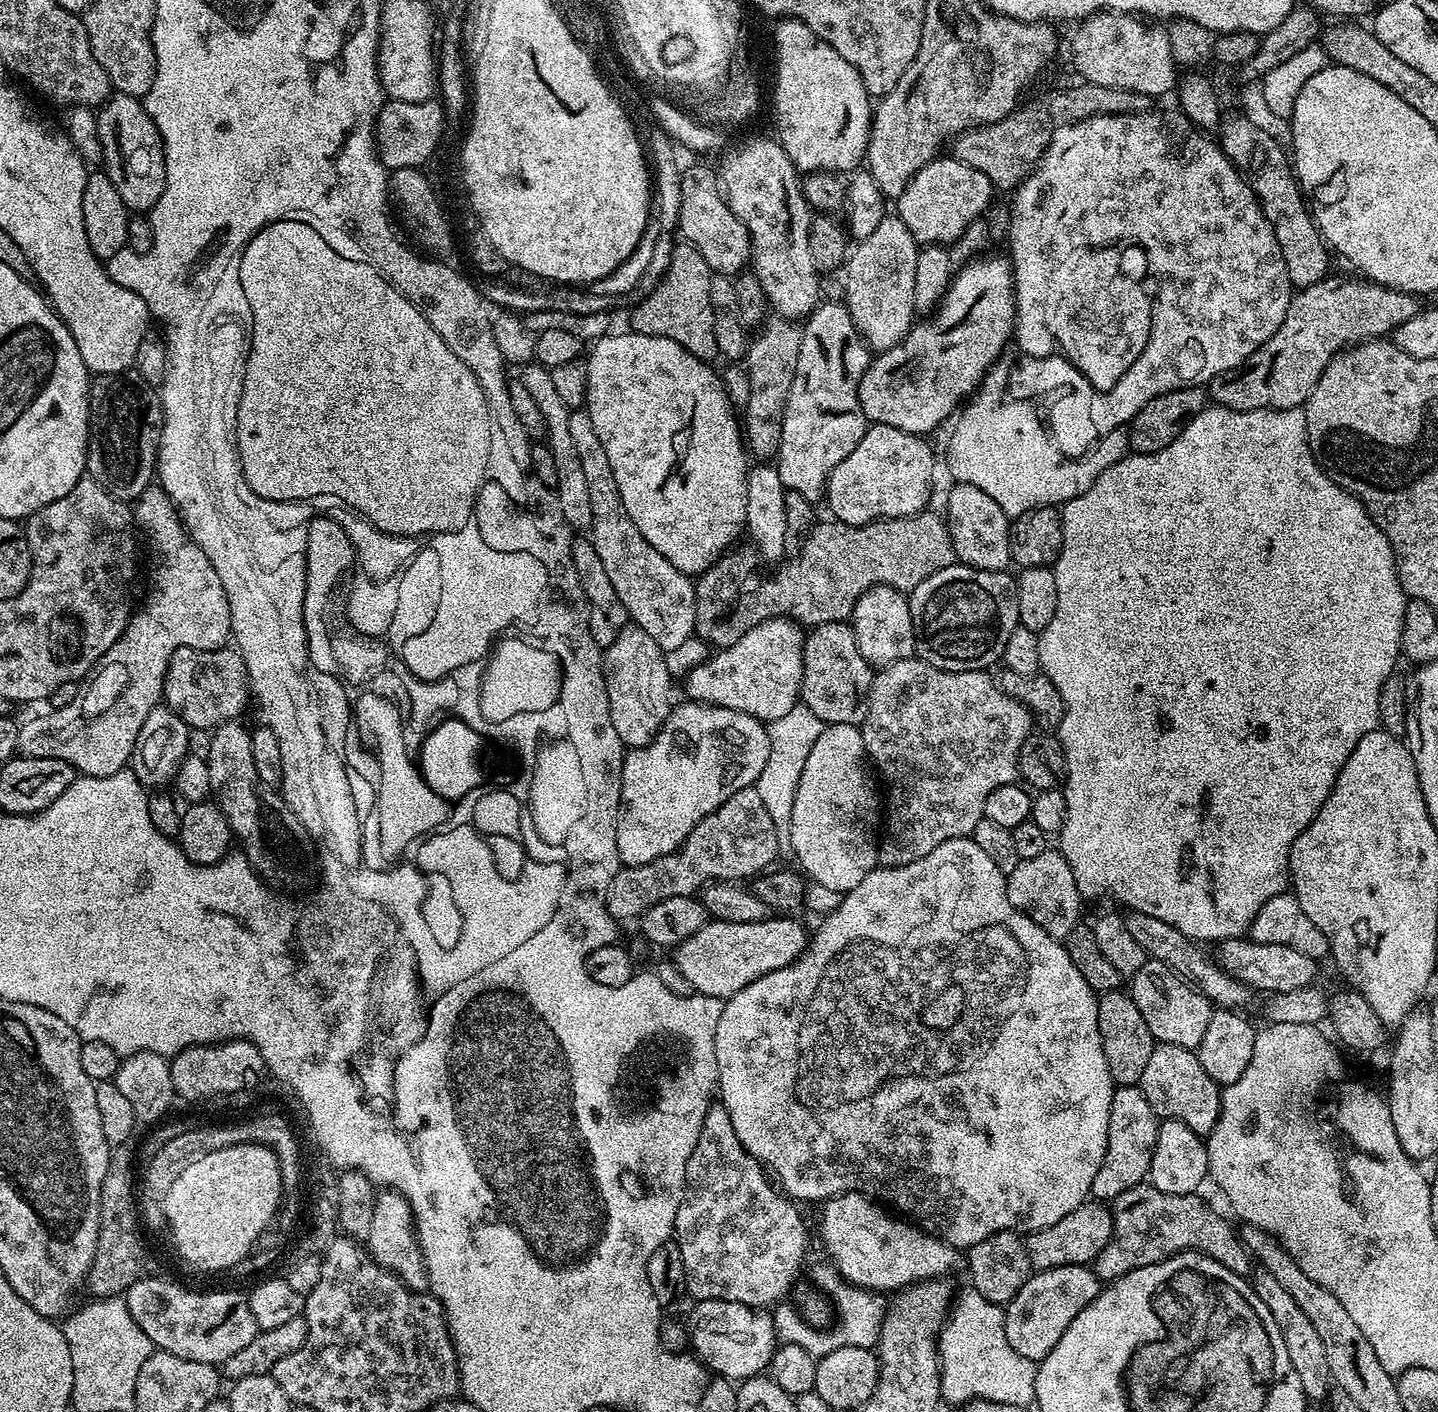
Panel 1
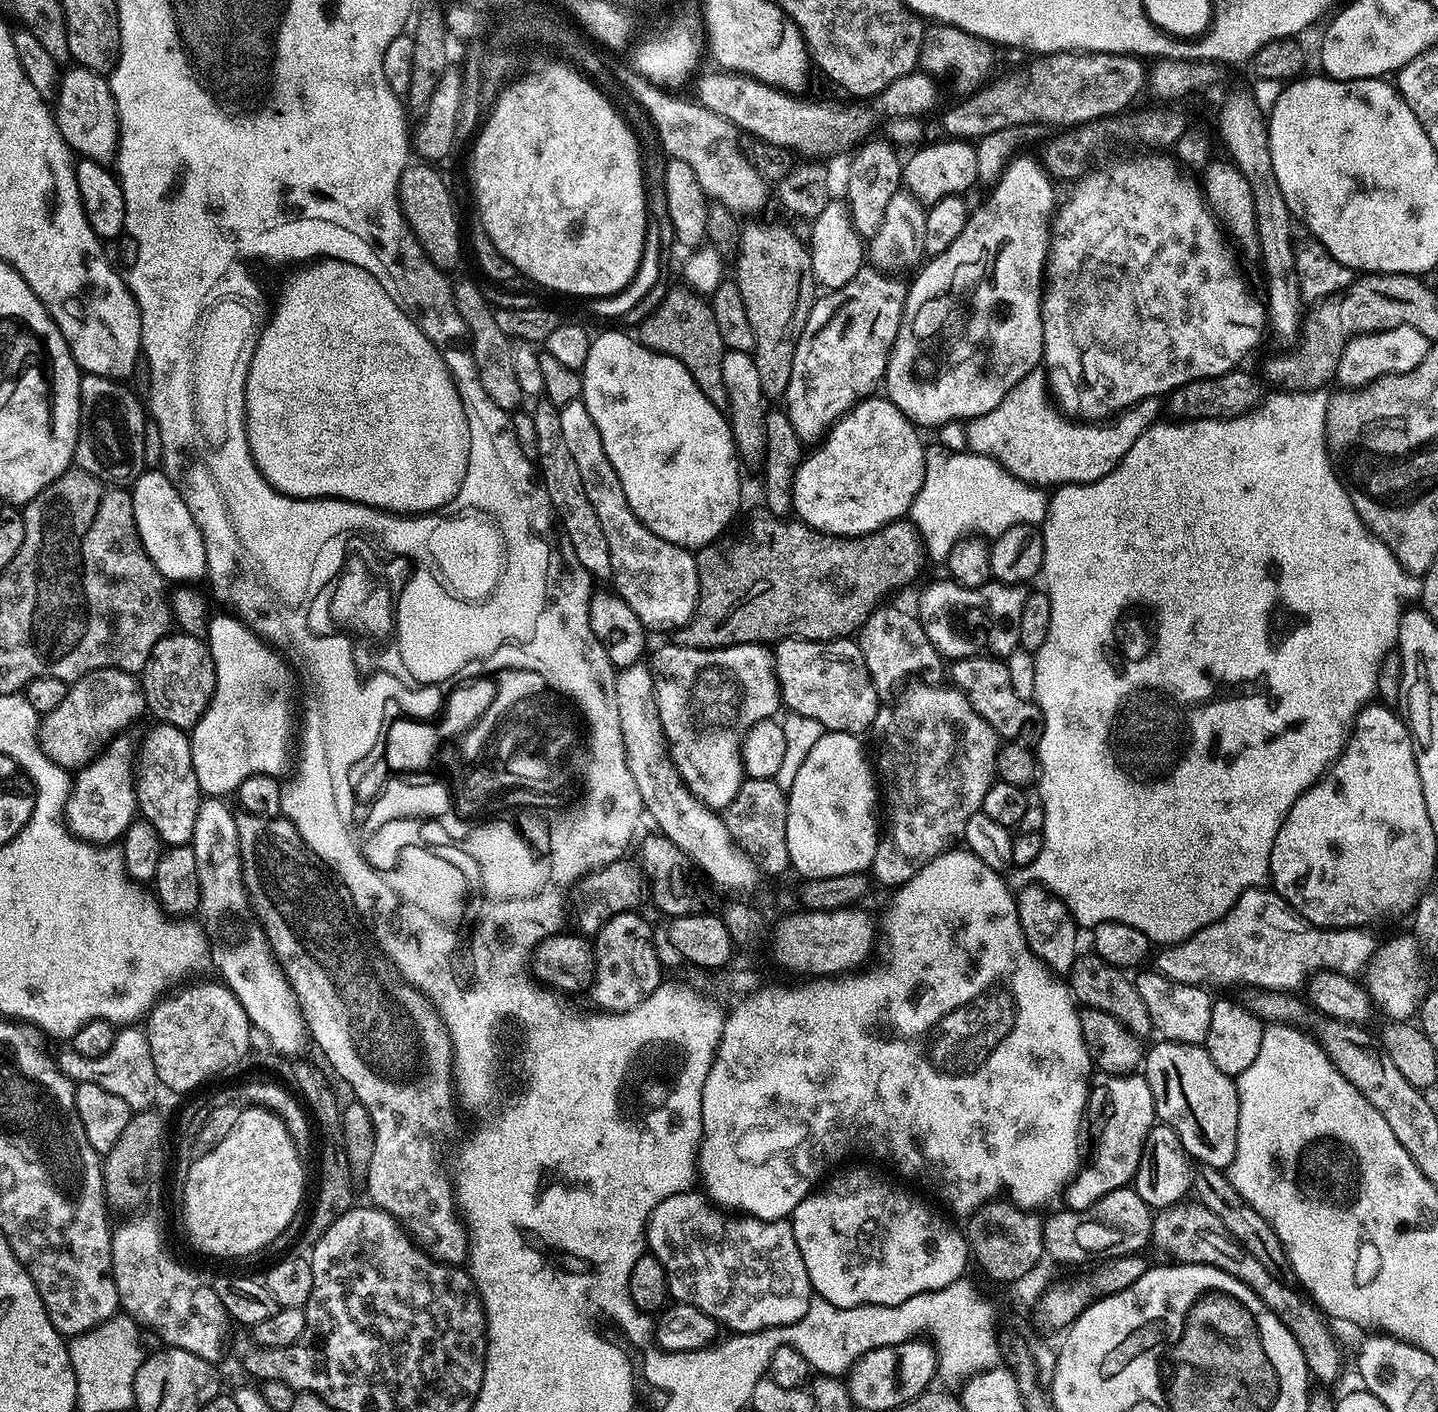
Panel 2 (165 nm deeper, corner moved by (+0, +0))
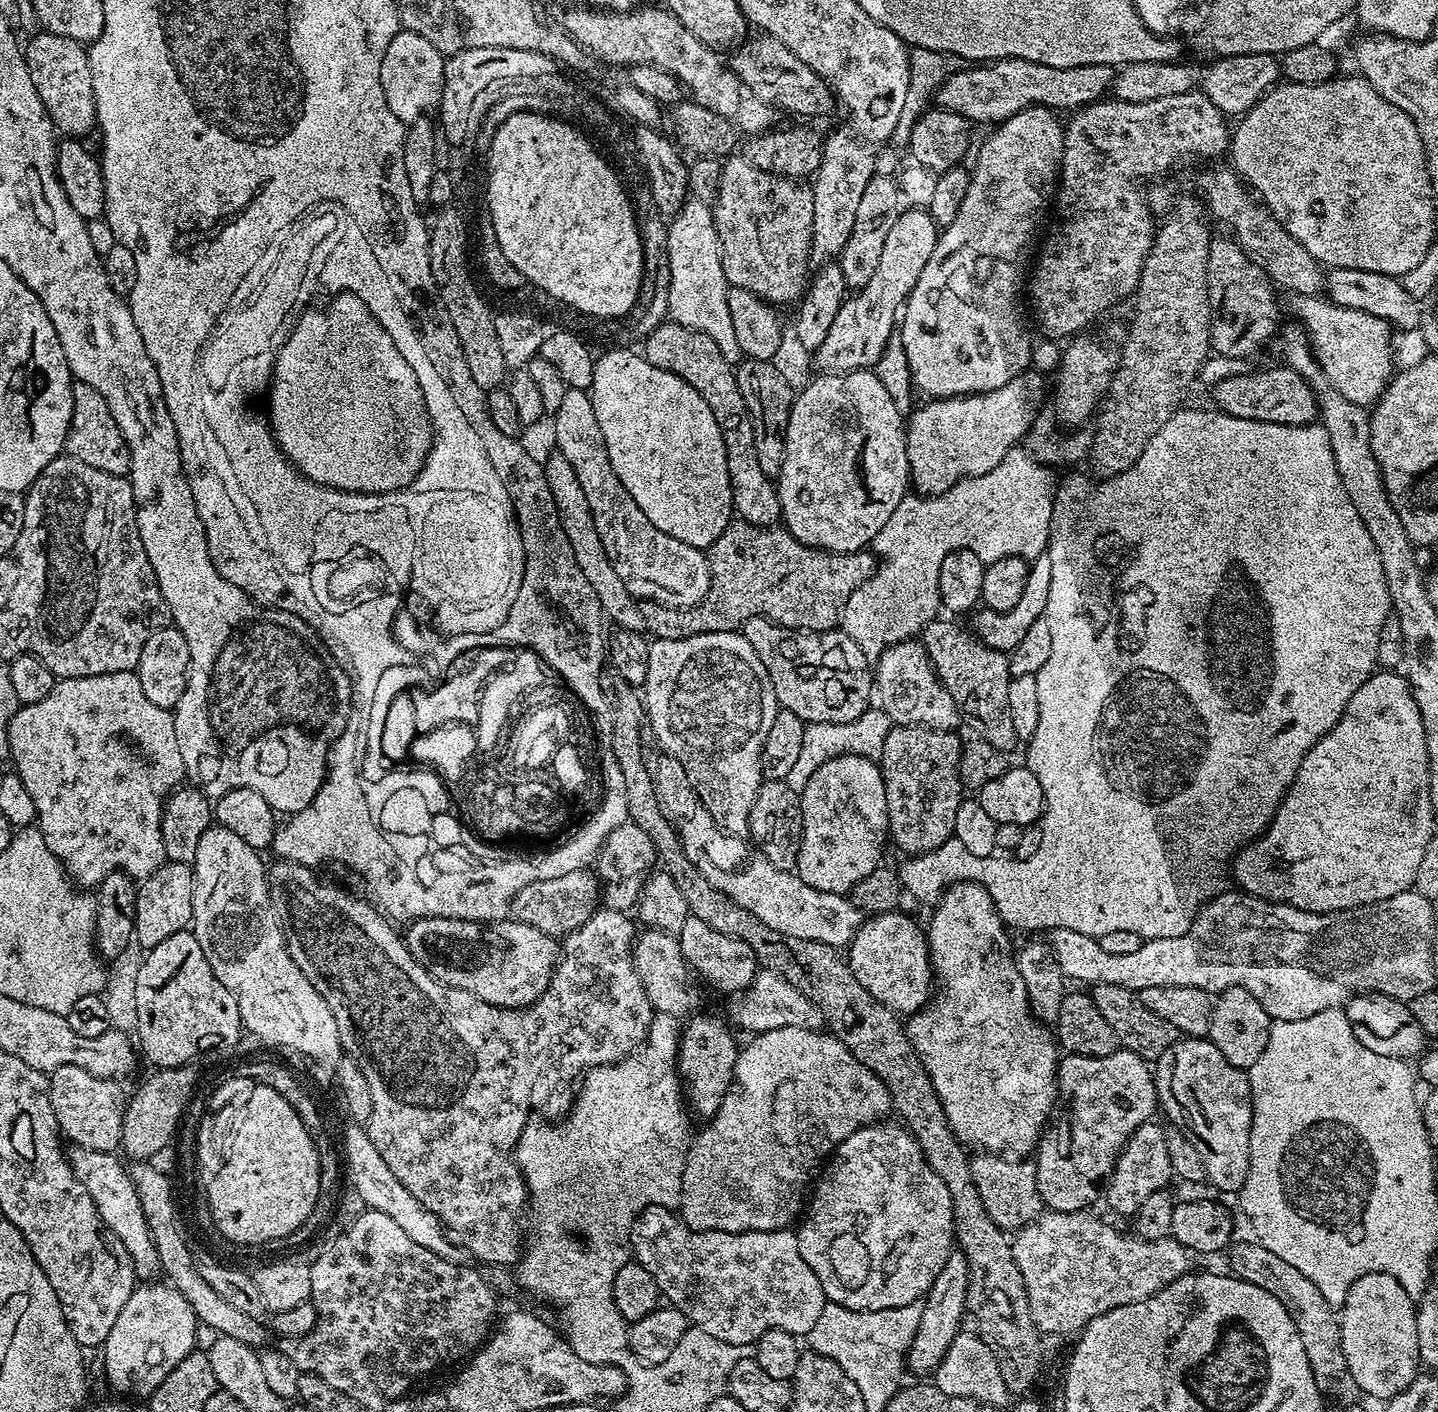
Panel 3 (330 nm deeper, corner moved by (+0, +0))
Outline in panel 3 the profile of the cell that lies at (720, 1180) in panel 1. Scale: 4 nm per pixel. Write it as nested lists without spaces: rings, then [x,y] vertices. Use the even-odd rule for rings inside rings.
[[[659,1204],[643,1208],[634,1218],[628,1235],[635,1263],[646,1266],[658,1286],[661,1297],[677,1308],[698,1330],[731,1344],[755,1345],[766,1330],[786,1330],[803,1337],[818,1322],[826,1303],[822,1282],[806,1266],[798,1250],[796,1232],[779,1228],[769,1232],[696,1232],[675,1211]]]

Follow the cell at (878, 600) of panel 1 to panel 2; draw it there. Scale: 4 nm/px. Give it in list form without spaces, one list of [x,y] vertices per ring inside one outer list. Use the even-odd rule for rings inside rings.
[[[878,606],[866,618],[866,622],[860,627],[858,633],[858,643],[862,650],[862,658],[866,658],[866,670],[870,670],[870,678],[876,687],[876,695],[884,698],[895,684],[903,685],[907,676],[916,676],[917,681],[926,684],[938,684],[946,676],[946,660],[940,652],[926,638],[926,630],[920,625],[919,619],[912,616],[904,608],[884,608],[888,606]]]

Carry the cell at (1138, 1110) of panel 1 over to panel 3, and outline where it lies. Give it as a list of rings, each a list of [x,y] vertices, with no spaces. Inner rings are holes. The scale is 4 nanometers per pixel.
[[[1117,1050],[1106,1058],[1068,1054],[1059,1061],[1056,1086],[1060,1099],[1058,1107],[1034,1149],[1038,1194],[1045,1209],[1054,1212],[1082,1212],[1091,1209],[1091,1204],[1099,1196],[1101,1199],[1102,1189],[1134,1130],[1149,1123],[1155,1117],[1152,1115],[1158,1112],[1154,1072],[1149,1061],[1133,1052]]]

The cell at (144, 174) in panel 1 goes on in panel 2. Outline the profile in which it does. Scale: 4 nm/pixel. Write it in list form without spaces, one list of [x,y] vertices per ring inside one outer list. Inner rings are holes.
[[[72,66],[60,78],[60,90],[54,100],[56,125],[77,157],[108,166],[116,159],[120,143],[120,123],[111,83],[101,73]]]

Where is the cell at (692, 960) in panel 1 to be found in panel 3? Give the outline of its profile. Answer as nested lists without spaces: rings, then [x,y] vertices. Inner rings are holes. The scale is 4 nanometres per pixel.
[[[904,910],[869,915],[846,949],[846,959],[854,978],[866,986],[882,1006],[897,1014],[919,1012],[934,992],[932,959],[925,929],[914,924]]]

